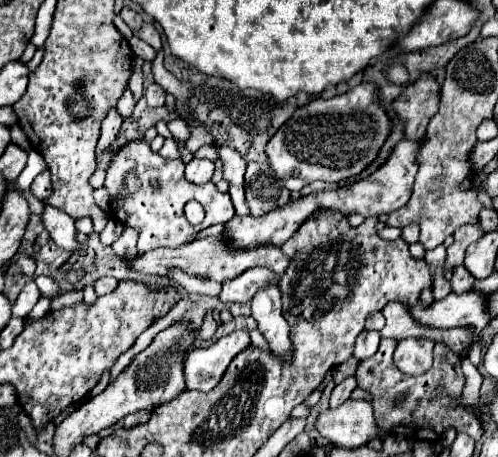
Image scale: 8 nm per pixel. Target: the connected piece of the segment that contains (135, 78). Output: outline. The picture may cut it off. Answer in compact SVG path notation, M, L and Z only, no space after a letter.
M140 58L134 60L134 74L132 74L130 84L128 84L128 90L132 92L132 96L134 96L136 102L138 102L140 96L142 96L142 64L144 64L144 62L142 62Z

